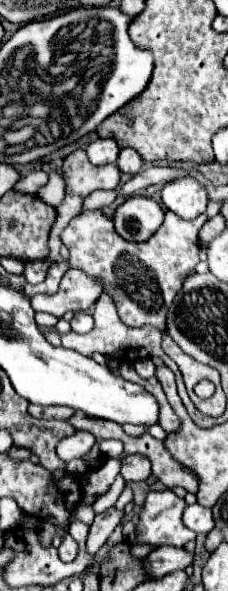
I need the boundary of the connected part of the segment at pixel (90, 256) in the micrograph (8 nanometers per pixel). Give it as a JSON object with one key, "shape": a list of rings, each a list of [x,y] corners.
{"shape":[[[84,211],[66,225],[60,239],[70,249],[70,267],[82,267],[104,281],[104,293],[114,299],[124,325],[154,325],[164,329],[172,299],[180,291],[188,271],[194,271],[198,263],[198,231],[206,219],[206,213],[186,221],[166,211],[162,227],[146,243],[130,243],[114,231],[112,219],[102,211]]]}

